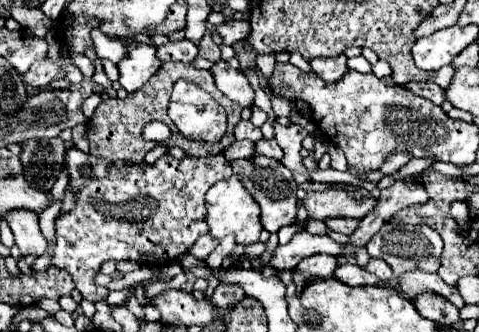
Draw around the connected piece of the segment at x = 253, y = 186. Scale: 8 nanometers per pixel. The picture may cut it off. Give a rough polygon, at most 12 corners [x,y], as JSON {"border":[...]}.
{"border":[[276,159],[232,161],[270,233],[296,223],[298,189]]}

